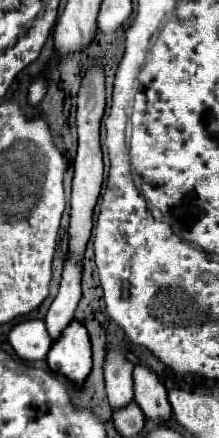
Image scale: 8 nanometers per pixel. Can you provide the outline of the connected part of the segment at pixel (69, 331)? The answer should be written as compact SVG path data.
M73 321L51 347L47 363L53 373L67 377L77 389L81 389L91 373L91 343L87 329Z

